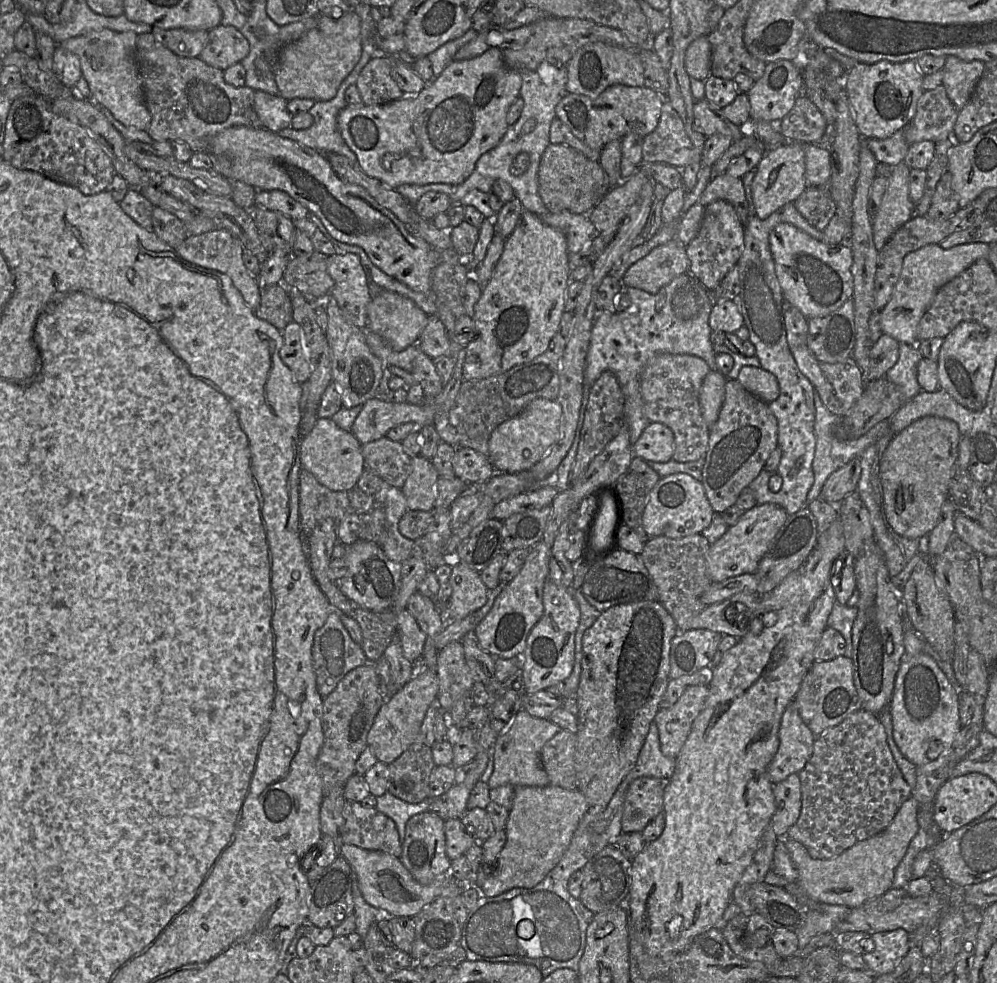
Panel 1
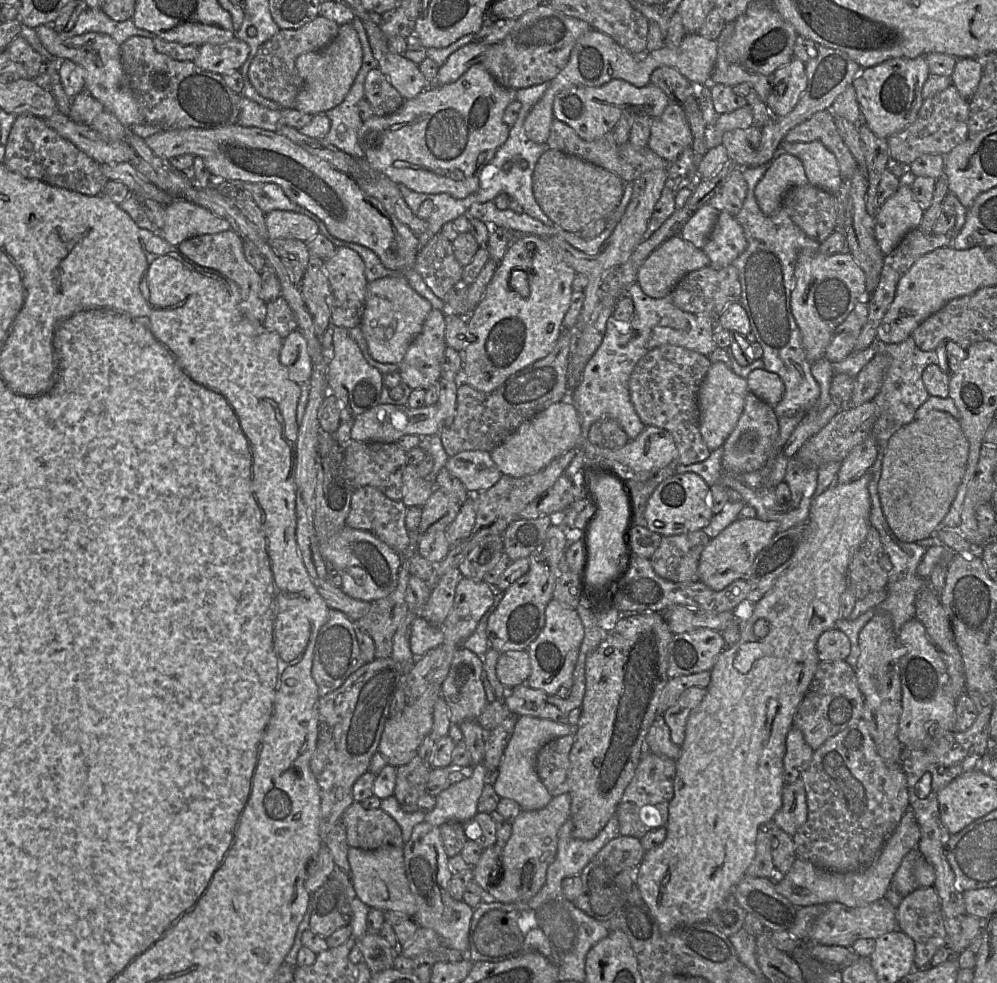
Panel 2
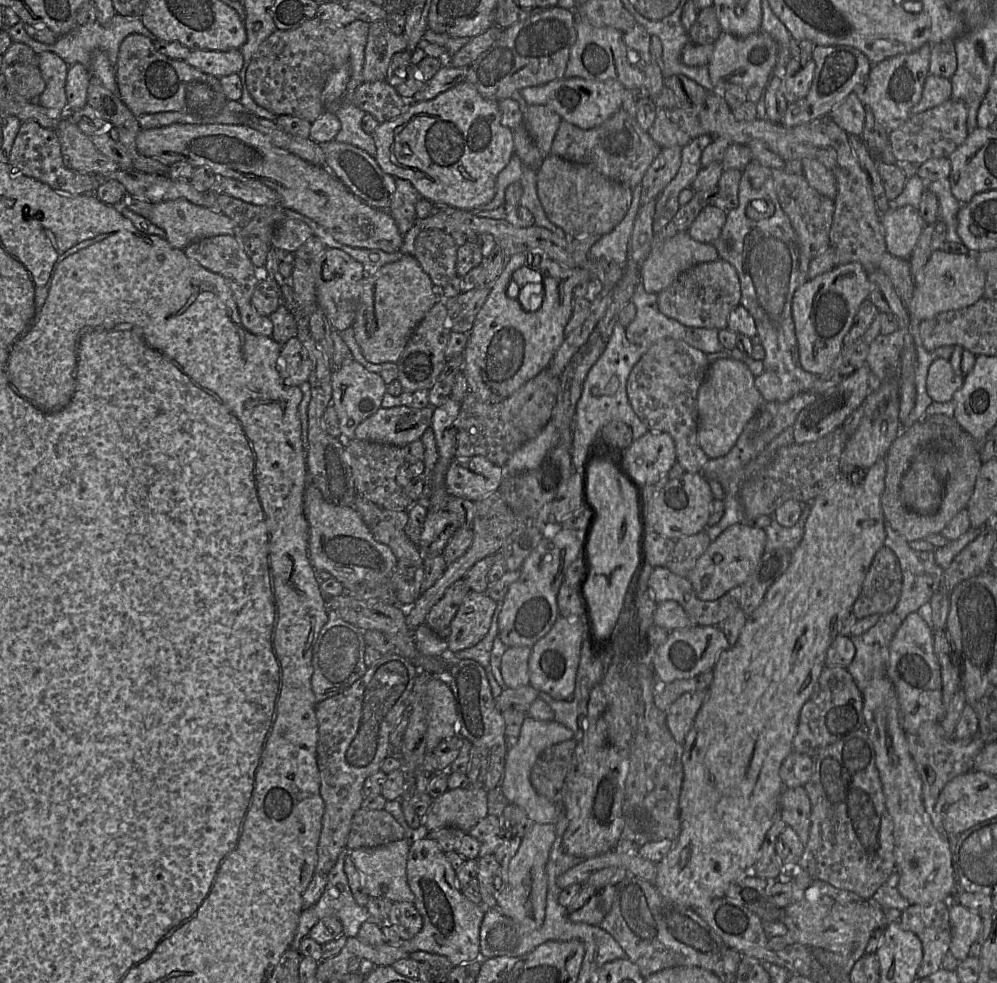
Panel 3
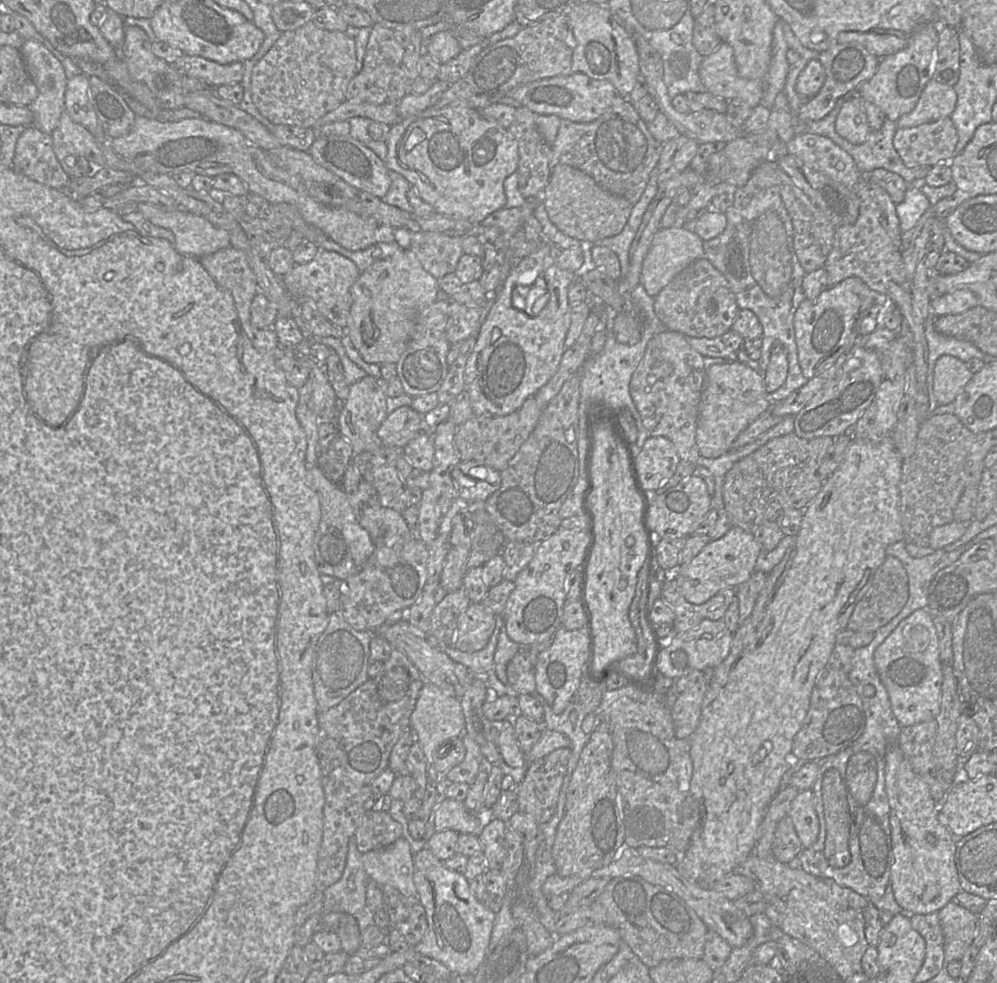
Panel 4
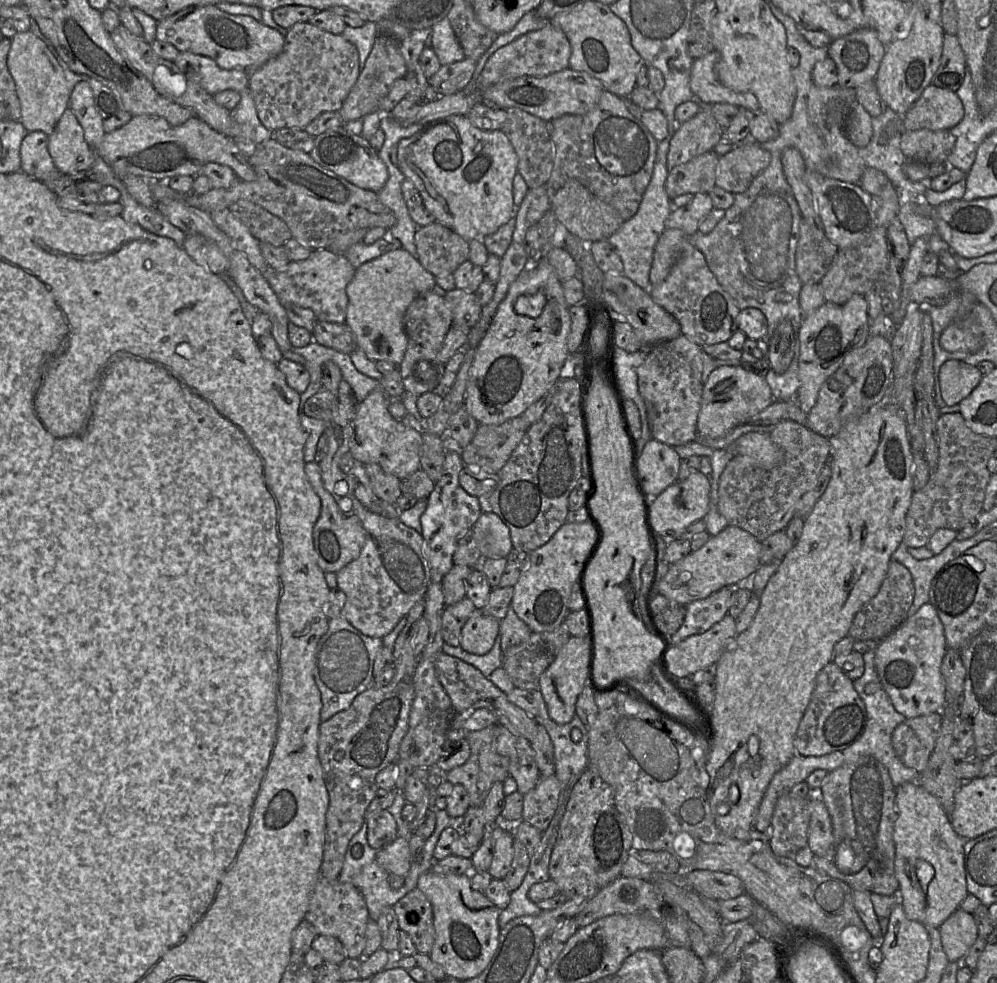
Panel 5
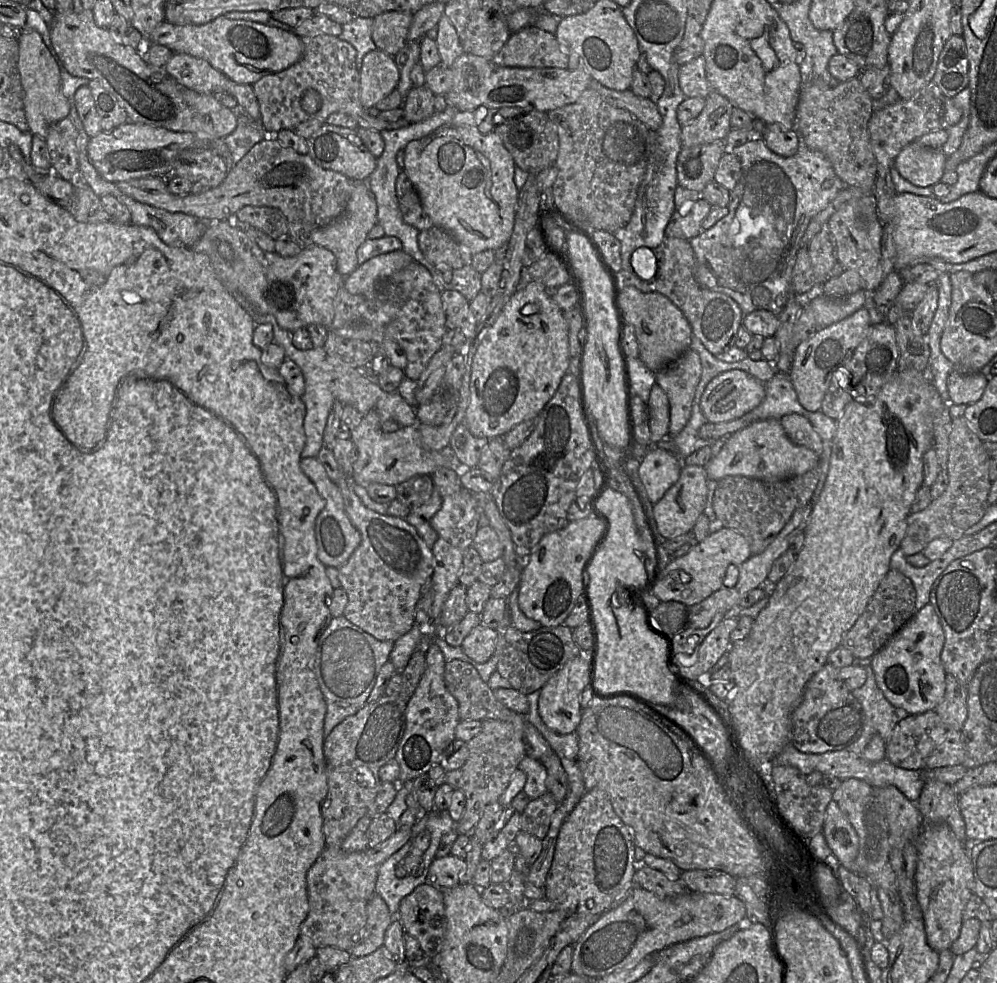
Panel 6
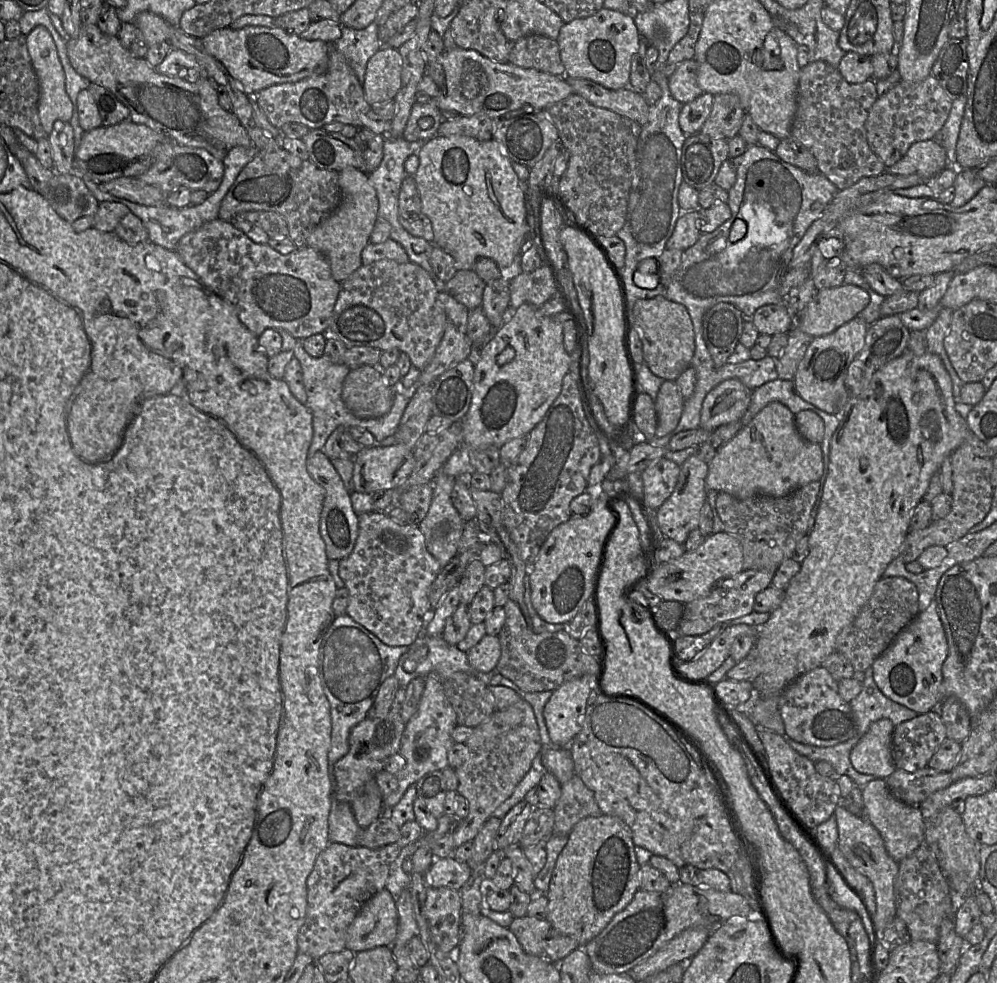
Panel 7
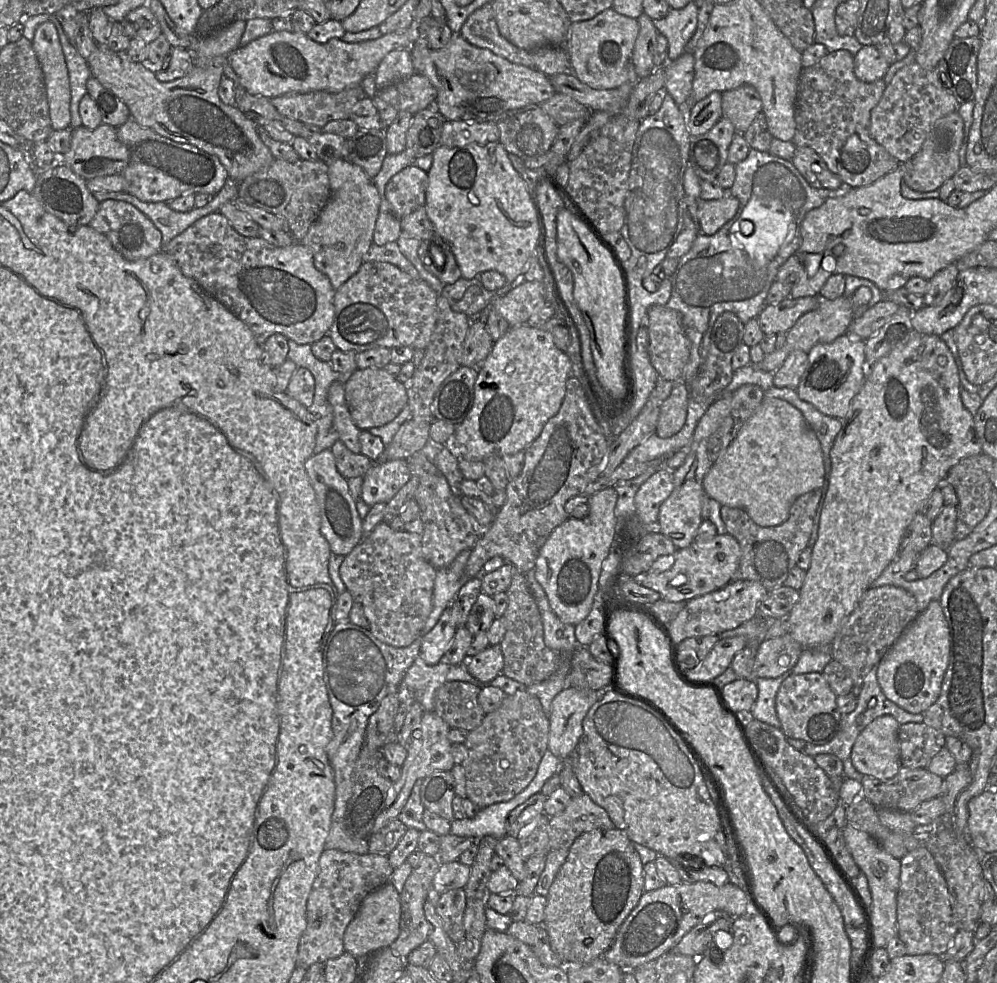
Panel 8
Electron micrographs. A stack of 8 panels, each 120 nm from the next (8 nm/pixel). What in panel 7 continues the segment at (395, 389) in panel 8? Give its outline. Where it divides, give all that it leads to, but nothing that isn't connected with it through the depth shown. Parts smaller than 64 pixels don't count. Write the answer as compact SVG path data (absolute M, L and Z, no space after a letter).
M362 365L350 370L342 386L342 400L347 409L360 419L387 414L395 395L378 366Z

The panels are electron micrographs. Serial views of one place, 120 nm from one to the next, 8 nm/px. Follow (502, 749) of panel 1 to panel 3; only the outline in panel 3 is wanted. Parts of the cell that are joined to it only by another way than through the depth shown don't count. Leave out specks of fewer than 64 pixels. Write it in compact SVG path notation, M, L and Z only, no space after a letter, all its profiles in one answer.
M526 715L519 737L513 743L510 743L506 754L504 781L501 789L509 802L522 808L534 823L556 824L560 813L563 811L563 805L551 802L535 791L530 781L531 769L545 749L572 738L574 738L574 733L565 725L555 720L537 720Z

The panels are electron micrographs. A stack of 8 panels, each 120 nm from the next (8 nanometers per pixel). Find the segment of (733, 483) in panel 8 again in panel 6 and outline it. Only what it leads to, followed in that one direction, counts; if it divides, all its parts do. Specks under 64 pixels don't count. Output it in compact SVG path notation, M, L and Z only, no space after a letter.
M780 419L756 420L723 441L720 451L706 465L709 479L745 476L763 481L779 481L802 475L819 465L820 458L811 449L794 444L786 435Z

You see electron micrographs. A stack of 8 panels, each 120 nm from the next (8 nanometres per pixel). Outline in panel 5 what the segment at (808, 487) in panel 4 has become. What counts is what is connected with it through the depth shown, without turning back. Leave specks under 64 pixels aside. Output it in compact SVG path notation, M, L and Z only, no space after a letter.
M781 420L769 434L783 451L783 462L772 469L763 469L753 465L747 456L734 456L720 476L718 489L718 511L728 525L746 530L760 542L778 531L785 531L795 517L798 502L815 487L822 468L832 457L832 439L798 422Z

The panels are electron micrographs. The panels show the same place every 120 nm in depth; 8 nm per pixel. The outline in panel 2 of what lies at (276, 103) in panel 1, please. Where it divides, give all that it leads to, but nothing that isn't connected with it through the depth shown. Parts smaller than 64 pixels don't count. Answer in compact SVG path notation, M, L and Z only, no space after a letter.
M242 97L237 124L276 132L281 126L281 110L271 110Z

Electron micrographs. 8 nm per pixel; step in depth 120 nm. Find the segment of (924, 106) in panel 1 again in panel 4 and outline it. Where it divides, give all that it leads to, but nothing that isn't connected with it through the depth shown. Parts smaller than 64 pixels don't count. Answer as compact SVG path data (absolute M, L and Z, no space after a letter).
M950 117L911 128L898 128L893 145L908 168L948 164L958 142Z

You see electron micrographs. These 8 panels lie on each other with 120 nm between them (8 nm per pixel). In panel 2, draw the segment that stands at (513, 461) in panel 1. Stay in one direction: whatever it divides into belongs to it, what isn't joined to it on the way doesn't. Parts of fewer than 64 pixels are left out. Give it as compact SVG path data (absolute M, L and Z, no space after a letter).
M569 399L554 403L523 422L490 457L502 475L520 478L539 472L569 450L583 450L580 416Z

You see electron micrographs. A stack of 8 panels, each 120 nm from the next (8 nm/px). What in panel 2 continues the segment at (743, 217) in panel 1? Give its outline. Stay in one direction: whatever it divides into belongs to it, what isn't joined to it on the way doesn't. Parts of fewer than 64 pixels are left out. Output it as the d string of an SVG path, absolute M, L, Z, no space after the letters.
M735 168L726 176L721 189L708 201L708 205L735 216L741 210L746 194L747 183L742 168Z

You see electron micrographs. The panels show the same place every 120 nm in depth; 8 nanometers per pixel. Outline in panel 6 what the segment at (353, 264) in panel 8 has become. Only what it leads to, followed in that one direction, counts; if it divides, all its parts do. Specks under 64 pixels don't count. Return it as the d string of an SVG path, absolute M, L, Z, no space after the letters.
M354 181L354 189L345 212L326 226L314 230L311 239L314 244L330 250L337 259L338 272L346 277L358 266L357 250L367 239L368 233L377 223L377 203L368 182Z

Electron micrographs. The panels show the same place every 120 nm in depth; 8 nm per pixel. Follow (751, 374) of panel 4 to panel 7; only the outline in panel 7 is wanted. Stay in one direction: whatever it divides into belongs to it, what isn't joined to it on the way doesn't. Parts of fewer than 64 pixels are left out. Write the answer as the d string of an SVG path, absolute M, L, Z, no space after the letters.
M728 379L714 387L705 397L700 428L713 432L720 426L741 419L751 402L752 391L738 379Z

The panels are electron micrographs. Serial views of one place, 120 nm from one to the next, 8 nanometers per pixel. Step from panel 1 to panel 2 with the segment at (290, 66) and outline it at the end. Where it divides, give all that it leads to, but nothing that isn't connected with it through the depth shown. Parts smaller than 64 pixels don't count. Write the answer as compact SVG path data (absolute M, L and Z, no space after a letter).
M341 25L338 34L327 47L317 52L301 54L295 65L303 80L303 87L296 96L294 108L313 116L341 104L362 65L362 47L353 25Z

